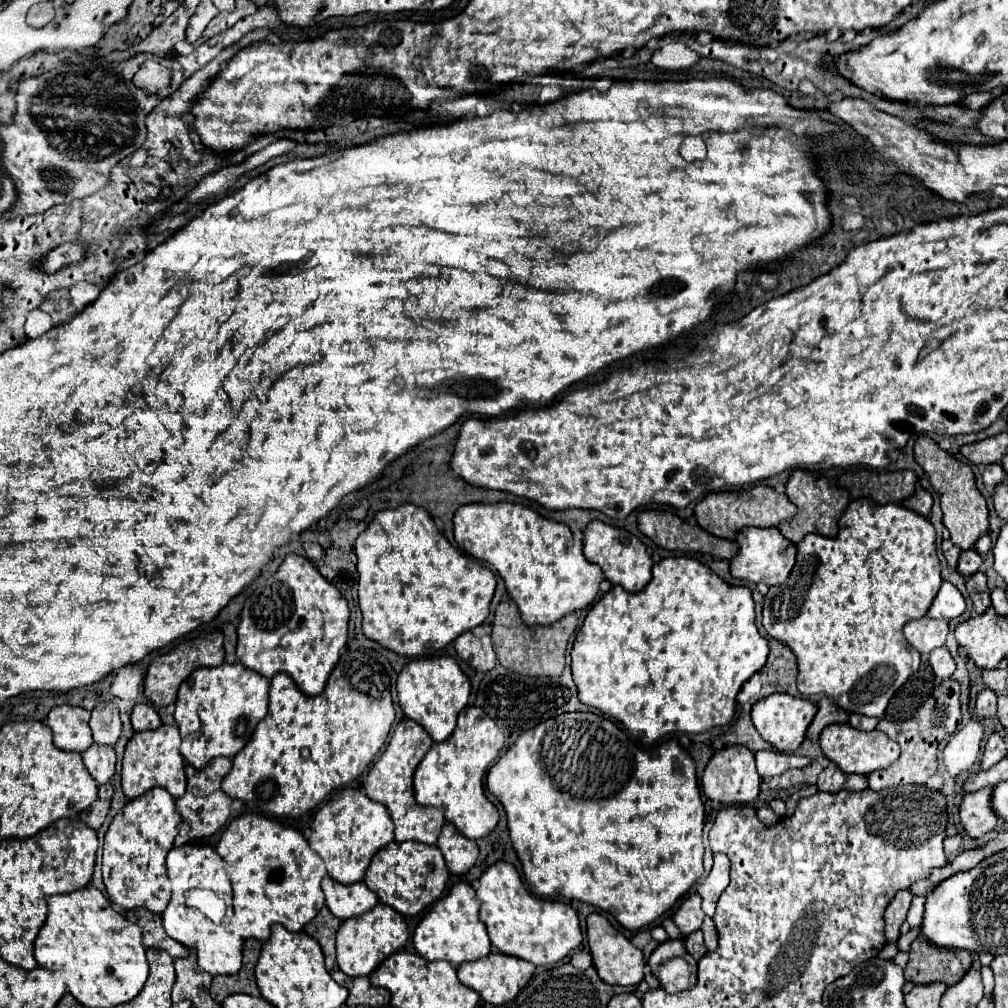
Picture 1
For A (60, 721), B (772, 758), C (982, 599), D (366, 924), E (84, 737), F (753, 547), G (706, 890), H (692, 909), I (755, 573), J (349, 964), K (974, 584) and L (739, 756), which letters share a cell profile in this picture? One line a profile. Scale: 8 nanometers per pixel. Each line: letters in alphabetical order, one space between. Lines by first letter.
A E
B
C K
D J
F I
G
H
L

